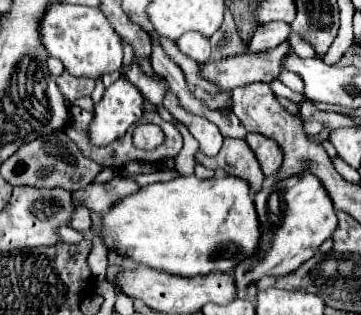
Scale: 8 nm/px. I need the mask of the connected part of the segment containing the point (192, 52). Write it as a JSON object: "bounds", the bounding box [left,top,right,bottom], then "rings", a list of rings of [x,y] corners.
{"bounds":[177,31,211,63],"rings":[[[189,31],[189,33],[181,35],[181,37],[177,39],[177,43],[179,43],[179,49],[181,49],[187,57],[191,57],[191,59],[195,59],[195,61],[199,61],[199,63],[207,63],[207,61],[209,61],[209,55],[211,55],[209,37],[199,35],[197,31]]]}

